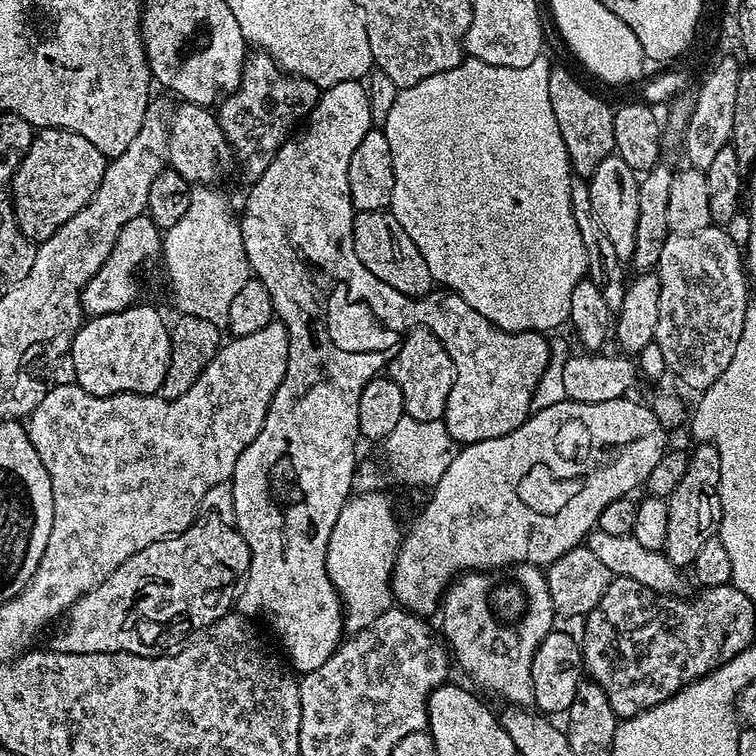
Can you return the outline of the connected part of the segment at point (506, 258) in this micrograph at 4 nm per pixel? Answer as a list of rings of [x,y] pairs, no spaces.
[[[542,54],[530,62],[530,66],[507,68],[506,66],[490,66],[481,60],[465,58],[458,66],[450,70],[442,70],[442,74],[430,74],[430,78],[422,78],[409,88],[401,88],[394,98],[394,106],[390,106],[390,114],[382,122],[382,130],[386,134],[386,142],[390,142],[390,158],[394,158],[394,194],[390,211],[394,218],[410,238],[414,238],[414,246],[426,258],[426,266],[430,266],[433,281],[441,289],[456,292],[482,318],[494,322],[507,332],[539,332],[551,333],[551,328],[559,324],[569,323],[572,307],[570,298],[578,282],[588,275],[588,260],[580,260],[586,256],[586,246],[580,248],[582,234],[578,230],[578,222],[574,220],[574,210],[570,212],[552,212],[552,208],[504,208],[504,212],[492,212],[492,224],[484,220],[484,224],[472,224],[472,200],[504,200],[504,196],[512,196],[516,188],[508,188],[516,176],[524,176],[524,180],[536,180],[536,176],[564,176],[564,180],[571,181],[574,175],[572,164],[568,160],[568,151],[562,142],[562,134],[558,130],[558,122],[554,122],[554,106],[550,106],[550,74],[553,65],[548,64],[547,55]]]

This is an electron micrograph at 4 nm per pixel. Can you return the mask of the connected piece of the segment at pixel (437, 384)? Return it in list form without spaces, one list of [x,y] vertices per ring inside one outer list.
[[[416,326],[400,344],[396,357],[389,362],[386,375],[398,384],[402,390],[404,414],[421,422],[434,422],[444,419],[444,412],[448,409],[448,395],[452,389],[452,359],[442,346],[442,342],[427,326]]]

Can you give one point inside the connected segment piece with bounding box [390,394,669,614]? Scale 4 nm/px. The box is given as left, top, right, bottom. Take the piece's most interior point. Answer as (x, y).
(527, 498)

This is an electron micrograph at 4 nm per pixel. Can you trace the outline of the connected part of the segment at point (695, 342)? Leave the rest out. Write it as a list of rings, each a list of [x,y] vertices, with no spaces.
[[[720,226],[698,230],[698,234],[668,235],[662,246],[658,265],[660,297],[658,298],[658,330],[655,342],[662,350],[665,366],[688,388],[709,388],[730,366],[738,338],[742,338],[744,319],[748,313],[750,297],[748,284],[744,281],[744,264],[740,261],[740,248],[734,237]]]

